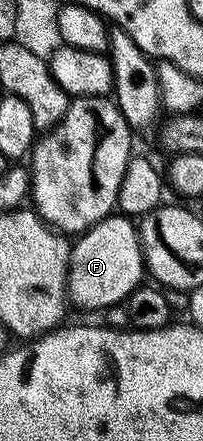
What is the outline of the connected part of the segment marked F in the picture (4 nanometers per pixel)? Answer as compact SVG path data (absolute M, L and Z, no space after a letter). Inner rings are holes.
M112 213L82 232L71 248L67 293L72 304L98 312L122 304L145 279L143 250L136 224L122 213ZM144 275L144 279L143 279Z

